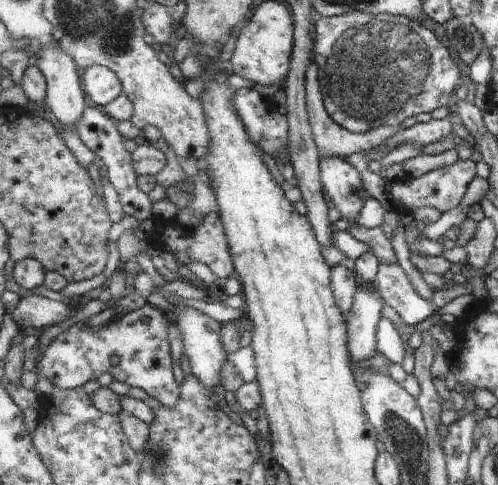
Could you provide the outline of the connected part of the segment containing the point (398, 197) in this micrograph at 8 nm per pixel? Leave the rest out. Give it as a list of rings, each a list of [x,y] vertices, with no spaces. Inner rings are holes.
[[[458,159],[449,166],[438,168],[419,177],[406,176],[393,180],[391,196],[395,206],[398,206],[398,213],[412,213],[423,206],[431,206],[441,213],[447,213],[465,200],[469,184],[475,180],[475,176],[477,176],[475,162],[470,159]]]

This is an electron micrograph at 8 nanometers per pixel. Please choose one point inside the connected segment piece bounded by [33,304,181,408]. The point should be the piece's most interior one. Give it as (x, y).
(134, 349)

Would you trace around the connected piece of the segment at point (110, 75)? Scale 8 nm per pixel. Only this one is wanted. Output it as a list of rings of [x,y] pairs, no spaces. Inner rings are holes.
[[[95,65],[86,69],[82,74],[82,83],[89,101],[100,108],[124,94],[118,75],[105,66]]]

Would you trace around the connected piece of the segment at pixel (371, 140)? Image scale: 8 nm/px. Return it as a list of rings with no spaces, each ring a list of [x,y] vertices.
[[[314,59],[309,64],[306,72],[306,102],[313,136],[320,156],[339,156],[346,158],[360,152],[367,153],[370,150],[379,148],[379,146],[383,146],[385,142],[389,142],[402,129],[399,126],[380,126],[379,128],[375,128],[375,130],[365,132],[365,134],[359,134],[351,132],[338,122],[335,122],[329,112],[327,112],[327,108],[325,108],[325,96],[323,96],[321,78],[319,78],[319,66],[317,66],[317,62]]]

